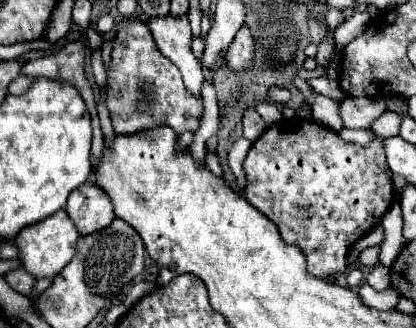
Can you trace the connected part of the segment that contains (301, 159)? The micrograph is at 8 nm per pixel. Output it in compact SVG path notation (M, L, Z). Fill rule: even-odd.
M284 118L270 126L250 146L242 164L248 178L244 198L278 226L286 244L298 246L302 250L306 256L308 272L312 276L326 276L330 272L342 274L346 270L350 248L358 242L360 236L368 234L384 218L394 200L394 186L384 158L386 156L382 154L380 136L376 136L370 146L362 148L344 142L334 130L320 126L310 118Z

